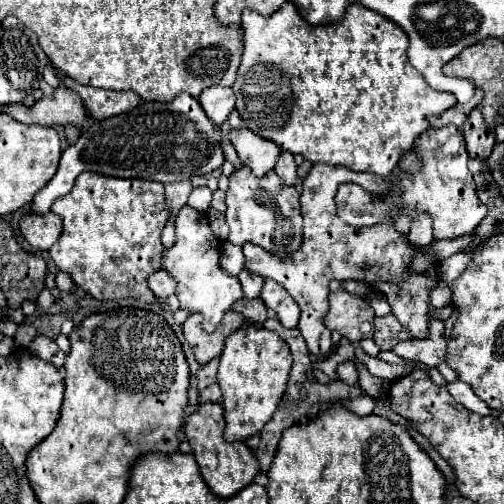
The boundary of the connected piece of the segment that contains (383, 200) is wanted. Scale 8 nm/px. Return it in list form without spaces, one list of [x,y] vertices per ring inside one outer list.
[[[441,127],[421,133],[413,151],[421,159],[421,167],[415,173],[397,169],[399,183],[389,183],[385,195],[371,195],[355,183],[343,183],[337,189],[335,203],[337,215],[351,227],[373,227],[395,221],[397,215],[409,215],[415,219],[419,213],[429,213],[433,219],[433,239],[457,239],[471,233],[487,215],[487,207],[479,201],[473,187],[473,175],[467,169],[469,155],[465,151],[465,139],[461,139],[459,127]]]

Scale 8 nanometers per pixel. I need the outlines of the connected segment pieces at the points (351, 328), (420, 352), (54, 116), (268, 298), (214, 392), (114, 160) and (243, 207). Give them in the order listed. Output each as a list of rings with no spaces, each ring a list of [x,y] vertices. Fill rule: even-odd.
[[[339,289],[329,294],[329,313],[325,317],[325,325],[329,329],[337,329],[351,343],[359,343],[361,339],[373,337],[373,309],[365,303],[365,299]]]
[[[429,315],[427,329],[429,329],[427,339],[401,341],[397,343],[397,347],[393,347],[393,353],[407,361],[421,361],[429,367],[437,367],[441,361],[445,361],[445,347],[447,347],[447,341],[443,335],[443,321]]]
[[[67,87],[55,89],[53,97],[39,99],[33,107],[25,107],[21,103],[17,105],[3,105],[3,113],[11,115],[13,119],[25,123],[25,125],[85,125],[89,117],[85,115],[85,107],[81,107],[81,99],[73,95]]]
[[[265,279],[261,299],[269,309],[273,309],[285,329],[295,329],[299,323],[299,307],[293,297],[273,279]]]
[[[211,383],[207,385],[201,393],[199,393],[199,403],[219,403],[221,401],[221,391],[219,391],[219,385],[217,383]]]
[[[181,93],[171,103],[145,101],[141,107],[89,125],[79,141],[63,151],[55,177],[35,195],[31,211],[47,213],[57,197],[63,197],[71,191],[77,175],[83,171],[95,171],[111,177],[137,177],[159,183],[177,183],[191,179],[193,175],[207,177],[215,169],[221,169],[223,163],[225,155],[221,149],[221,129],[205,115],[197,99],[193,99],[189,93]]]
[[[249,167],[233,173],[227,189],[227,211],[225,219],[229,225],[229,242],[242,246],[255,243],[273,255],[291,255],[303,241],[303,219],[299,211],[299,193],[295,187],[287,187],[269,171],[265,177],[253,175]]]

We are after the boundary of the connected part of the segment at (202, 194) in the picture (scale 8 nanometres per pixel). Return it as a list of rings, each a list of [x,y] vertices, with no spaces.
[[[206,186],[194,188],[189,196],[189,201],[187,201],[189,207],[193,207],[201,213],[207,213],[209,203],[211,203],[211,191]]]

